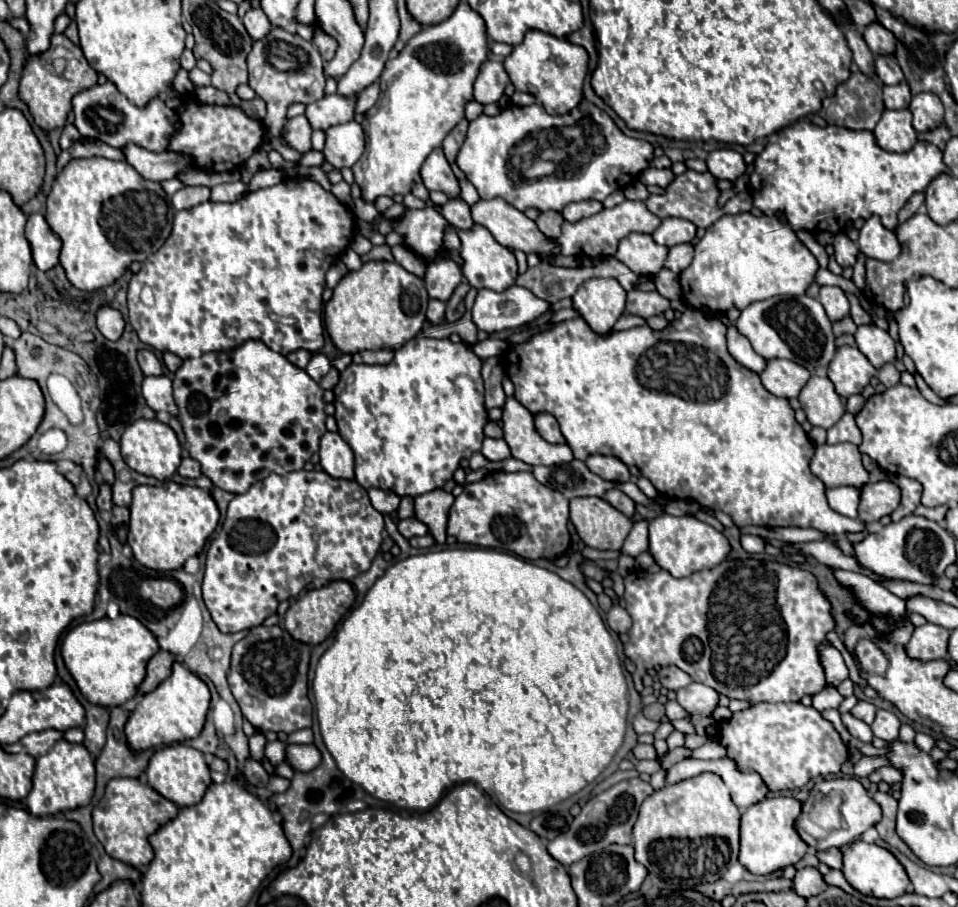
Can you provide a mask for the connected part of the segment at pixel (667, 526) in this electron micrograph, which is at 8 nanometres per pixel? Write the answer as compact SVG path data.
M660 514L648 522L650 530L650 554L656 564L670 572L674 578L690 576L692 572L718 566L730 552L726 536L714 530L710 524L696 520L694 516L670 516Z

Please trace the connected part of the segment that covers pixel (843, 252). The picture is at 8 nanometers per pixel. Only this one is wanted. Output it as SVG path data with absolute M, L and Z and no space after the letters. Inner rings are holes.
M836 234L834 238L834 256L836 256L836 262L846 268L846 266L854 266L856 260L858 260L858 246L846 236L846 234Z

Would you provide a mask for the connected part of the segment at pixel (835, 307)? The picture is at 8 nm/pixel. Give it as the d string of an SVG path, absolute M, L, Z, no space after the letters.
M822 286L818 300L822 302L822 306L832 322L850 314L850 302L848 302L846 294L836 286Z

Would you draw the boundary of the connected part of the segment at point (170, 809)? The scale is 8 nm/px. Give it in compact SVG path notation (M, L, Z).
M114 778L108 782L102 800L92 812L94 834L112 858L122 860L144 874L146 866L154 858L154 850L148 842L148 836L154 834L162 824L172 820L176 814L178 806L174 802L160 796L148 784L142 784L138 778Z

